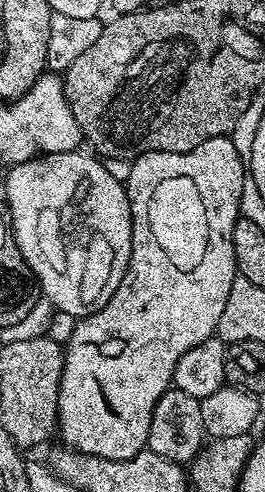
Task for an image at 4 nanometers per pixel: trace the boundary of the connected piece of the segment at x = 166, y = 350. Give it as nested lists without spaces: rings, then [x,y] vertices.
[[[217,136],[208,142],[200,142],[196,150],[187,152],[145,152],[143,156],[137,157],[129,168],[130,173],[124,176],[124,183],[132,210],[132,218],[128,222],[130,261],[126,273],[122,275],[122,285],[115,290],[110,301],[99,312],[81,317],[75,323],[78,325],[71,330],[70,337],[64,340],[62,377],[58,387],[57,435],[62,435],[67,449],[83,456],[95,456],[105,460],[127,460],[149,445],[152,414],[156,410],[156,402],[160,402],[162,395],[171,387],[176,362],[180,362],[180,358],[188,350],[192,350],[192,346],[200,346],[200,342],[211,339],[217,333],[220,314],[224,314],[224,305],[228,303],[228,293],[232,290],[232,282],[238,271],[234,257],[234,227],[240,215],[238,207],[242,191],[248,182],[248,168],[244,163],[243,153],[229,136]]]

